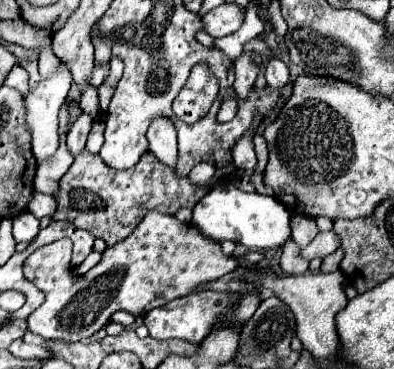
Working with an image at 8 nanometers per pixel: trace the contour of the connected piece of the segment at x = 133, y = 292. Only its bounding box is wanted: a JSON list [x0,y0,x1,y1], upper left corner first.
[24,212,264,342]

